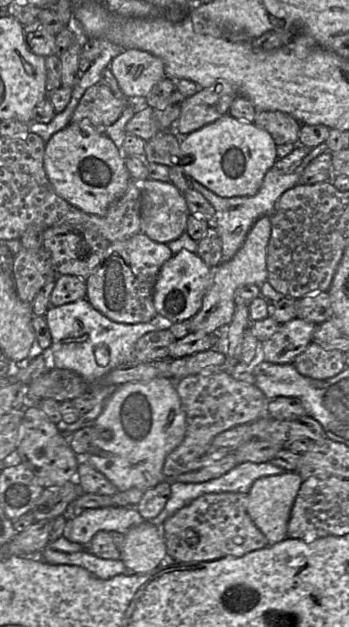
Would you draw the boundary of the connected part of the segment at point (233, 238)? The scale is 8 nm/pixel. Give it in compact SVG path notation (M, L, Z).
M321 143L310 149L309 153L304 157L296 170L289 174L280 174L275 169L271 168L266 172L260 189L253 196L221 197L192 179L191 188L201 193L215 210L215 229L222 241L221 263L229 261L237 253L254 222L262 216L268 216L278 198L286 190L298 184L303 170L309 162L325 151L329 151L325 143Z

